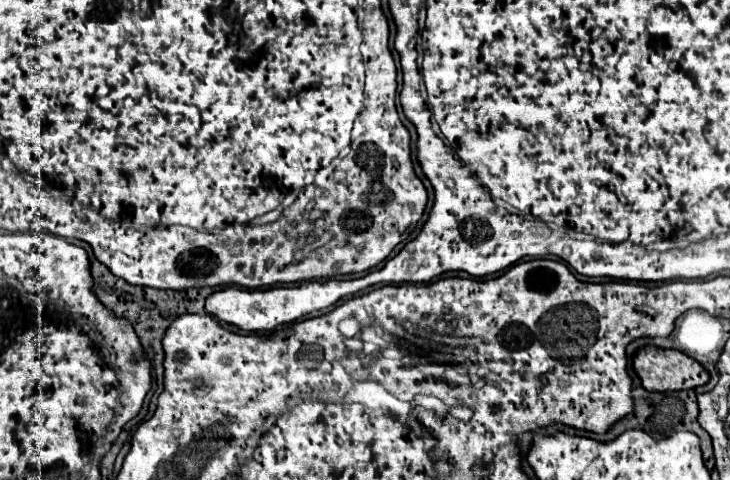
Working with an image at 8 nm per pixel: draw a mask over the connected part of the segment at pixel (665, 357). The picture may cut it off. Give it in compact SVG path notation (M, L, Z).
M644 347L634 357L634 371L650 393L682 391L706 385L708 371L692 357L674 349Z

